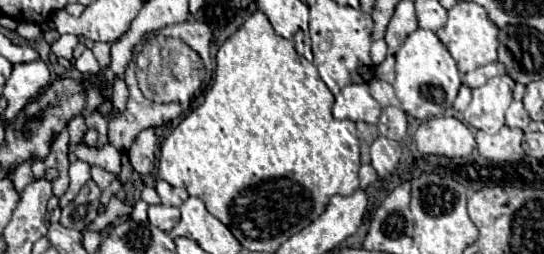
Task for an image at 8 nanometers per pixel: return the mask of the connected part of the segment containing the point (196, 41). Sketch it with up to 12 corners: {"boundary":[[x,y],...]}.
{"boundary":[[187,19],[157,32],[180,38],[201,55],[211,80],[215,60],[211,49],[211,27]]}

